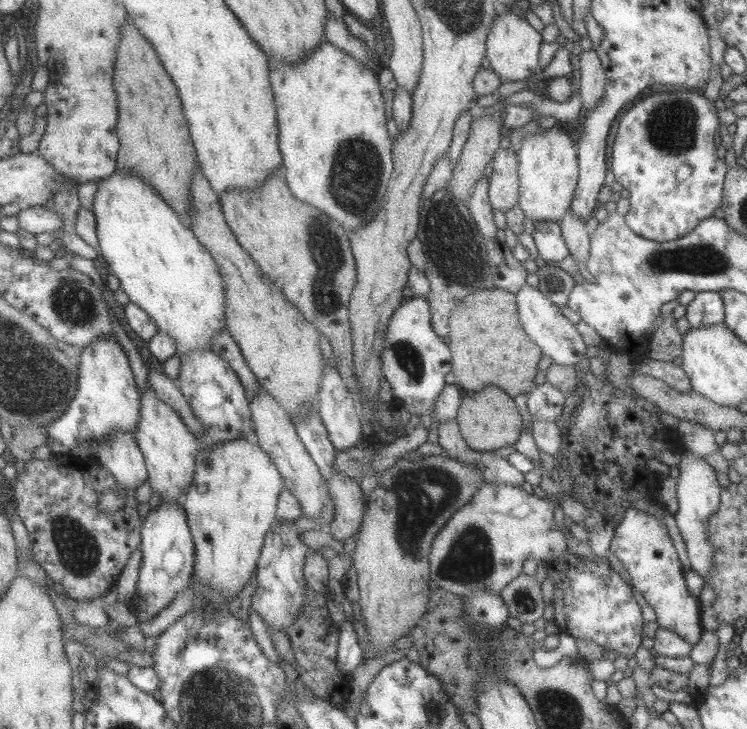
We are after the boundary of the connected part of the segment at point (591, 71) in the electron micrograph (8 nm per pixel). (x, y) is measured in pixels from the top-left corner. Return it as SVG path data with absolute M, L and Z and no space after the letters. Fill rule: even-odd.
M593 50L582 51L579 55L579 95L585 111L594 108L605 93L605 70Z

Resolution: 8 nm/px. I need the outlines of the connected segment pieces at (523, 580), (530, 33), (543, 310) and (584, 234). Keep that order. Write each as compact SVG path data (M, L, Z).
M520 573L508 582L498 596L505 604L509 616L517 618L521 623L535 622L541 618L546 606L535 574Z
M505 12L493 18L491 28L486 37L486 59L489 62L489 70L499 76L499 81L509 82L528 78L539 70L537 57L539 45L542 42L540 33L526 20L519 18L513 12Z
M523 284L514 294L519 312L519 322L525 330L525 334L541 348L541 356L551 358L552 362L561 366L575 367L585 357L586 344L575 328L575 324L566 319L560 311L543 293L536 287Z
M571 209L565 211L565 215L558 222L568 254L571 255L575 264L582 263L586 265L589 255L589 232L587 232L586 223L579 219L577 215L571 213Z

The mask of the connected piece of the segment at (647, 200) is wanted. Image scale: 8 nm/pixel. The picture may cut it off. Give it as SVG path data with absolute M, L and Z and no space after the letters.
M663 90L631 104L617 124L611 148L611 172L615 181L629 192L629 210L622 216L625 224L639 237L665 242L691 232L703 218L713 216L721 206L727 165L715 155L713 136L719 127L718 104L695 90Z

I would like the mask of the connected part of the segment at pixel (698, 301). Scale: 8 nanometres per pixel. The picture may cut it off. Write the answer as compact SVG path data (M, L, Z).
M696 292L685 309L688 330L723 323L724 306L719 292Z

